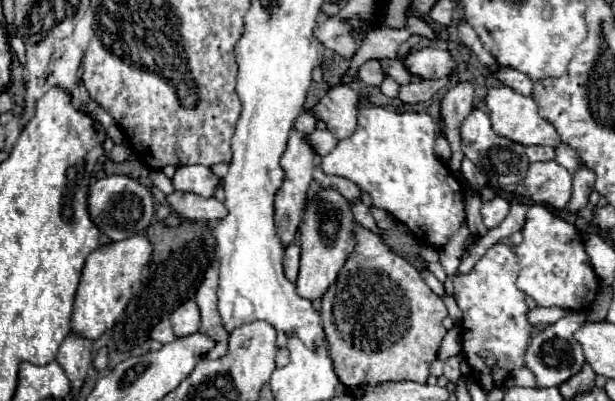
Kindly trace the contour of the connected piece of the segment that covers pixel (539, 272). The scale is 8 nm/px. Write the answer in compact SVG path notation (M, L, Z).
M532 205L522 227L522 243L514 247L520 263L518 289L534 297L540 307L562 305L574 311L586 311L598 293L598 279L584 251L584 239L574 223L568 223L548 211L544 205Z

